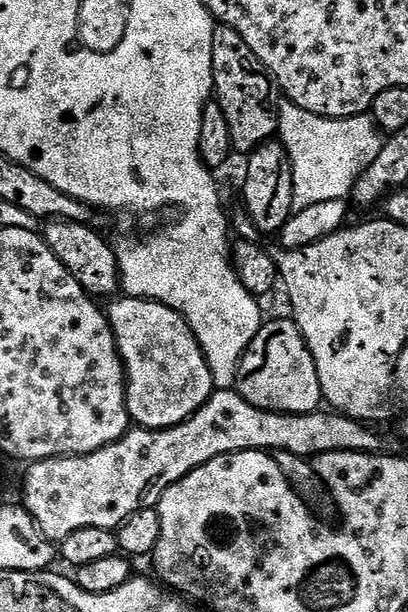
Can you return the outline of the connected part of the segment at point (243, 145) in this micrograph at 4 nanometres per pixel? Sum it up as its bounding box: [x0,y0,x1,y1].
[212,25,282,154]

